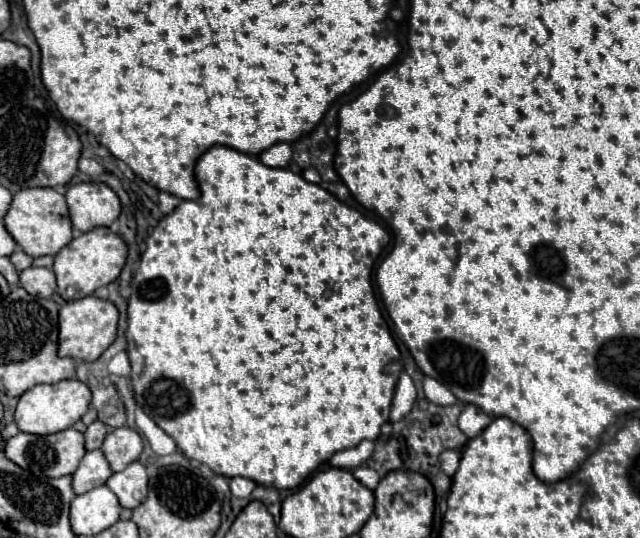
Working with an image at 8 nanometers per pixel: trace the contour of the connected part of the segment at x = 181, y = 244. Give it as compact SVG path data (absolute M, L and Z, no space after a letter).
M214 146L210 148L206 154L202 154L202 158L198 160L196 164L196 180L200 184L200 190L202 190L202 196L198 200L182 200L182 204L168 216L162 218L162 222L154 228L154 232L148 236L146 240L146 250L142 254L142 260L140 260L140 268L136 272L136 276L132 278L132 294L130 294L130 304L128 304L128 330L126 330L126 340L128 340L128 356L130 356L130 366L132 366L132 390L134 390L134 396L136 396L136 402L144 408L144 412L166 432L170 434L178 448L192 460L198 460L202 464L206 464L210 470L214 470L216 474L222 474L222 476L228 476L228 478L234 478L234 476L244 476L244 478L250 478L254 480L256 484L262 484L262 486L268 486L268 488L276 488L276 490L286 489L297 489L306 484L312 474L318 470L320 464L328 462L332 458L334 452L340 452L340 450L346 450L346 448L352 448L352 446L358 446L362 440L376 440L378 434L380 434L380 428L384 422L388 422L388 416L390 416L390 406L392 406L392 396L394 396L394 388L396 388L396 382L398 382L398 376L400 376L400 370L402 370L402 364L400 364L400 352L396 348L396 342L394 338L390 336L390 330L388 330L388 324L384 326L384 318L380 314L380 308L376 304L376 298L374 298L374 292L372 292L372 282L370 282L370 276L372 276L372 266L374 266L374 258L380 256L382 252L382 244L380 242L388 242L390 236L388 232L374 220L366 218L364 214L360 214L358 210L346 206L344 202L340 202L336 196L332 198L330 192L326 192L324 188L320 188L318 184L312 184L312 182L306 182L300 174L294 174L290 170L284 170L284 168L268 168L264 166L258 158L254 156L248 156L248 154L242 154L238 150L230 150L230 148L224 148L224 146Z

